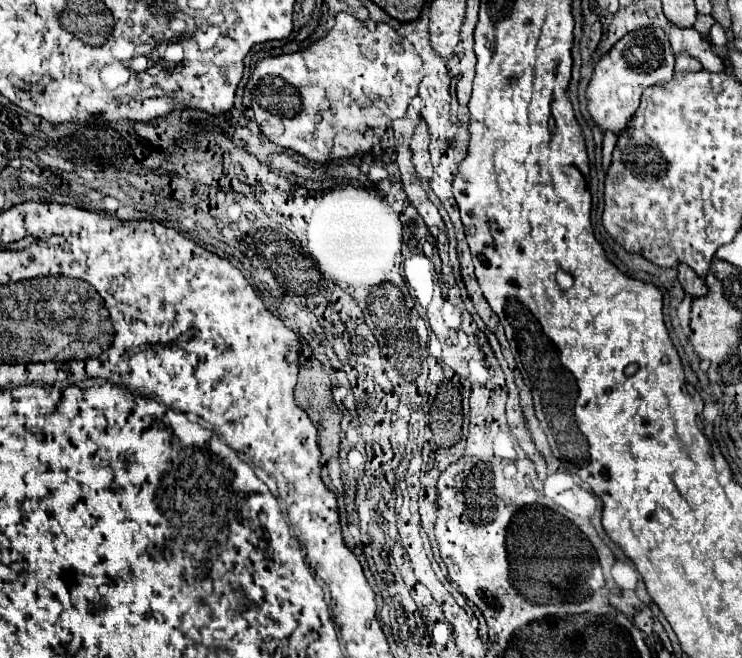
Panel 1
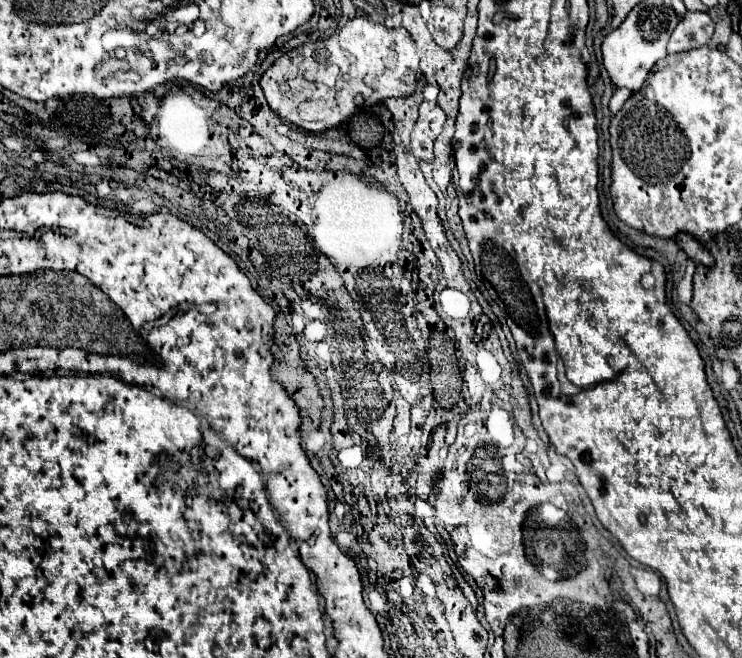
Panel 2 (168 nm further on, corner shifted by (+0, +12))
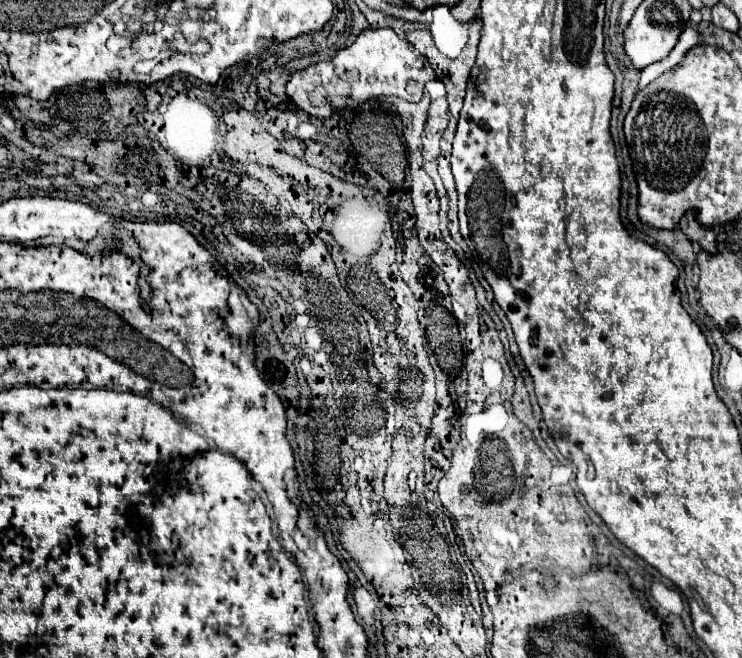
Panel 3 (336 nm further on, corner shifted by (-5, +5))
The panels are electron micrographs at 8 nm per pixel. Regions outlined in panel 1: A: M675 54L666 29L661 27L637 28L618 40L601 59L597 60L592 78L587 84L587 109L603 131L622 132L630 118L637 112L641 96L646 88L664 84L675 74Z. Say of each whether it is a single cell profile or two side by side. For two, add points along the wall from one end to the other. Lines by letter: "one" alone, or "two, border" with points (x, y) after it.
A: one

